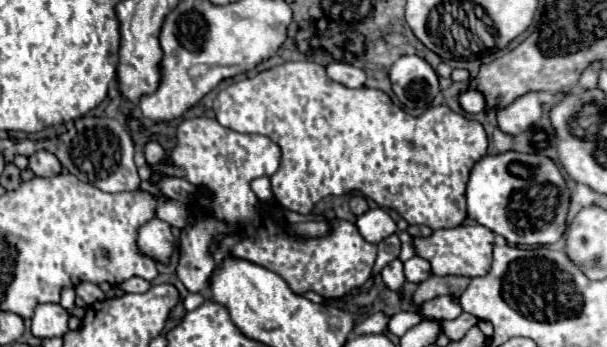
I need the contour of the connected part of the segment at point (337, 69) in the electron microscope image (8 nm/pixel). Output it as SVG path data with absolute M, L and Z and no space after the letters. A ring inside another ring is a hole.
M332 62L332 64L326 64L326 74L334 80L334 82L340 82L348 88L360 88L364 86L364 80L366 80L366 74L364 70L360 68L354 68L350 64L344 64L344 62Z

